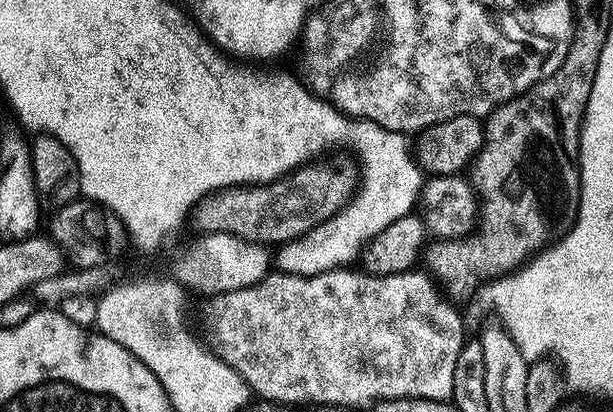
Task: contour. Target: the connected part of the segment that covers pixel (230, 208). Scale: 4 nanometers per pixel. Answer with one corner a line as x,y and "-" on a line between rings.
309,164
307,166
301,166
300,169
292,171
291,174
284,175
283,178
277,178
275,182
269,182
267,184
249,184
246,186
227,186
225,190
213,190
210,194
205,194
190,211
190,222
200,229
201,235
206,234
232,234
235,238
241,238
247,242
258,242
261,244
269,244
268,242
276,242
275,244
283,244
285,242
291,242
294,238
303,238
304,235
309,234
319,224
319,222
325,222
330,216
334,216
342,209
348,199
352,197
354,189
358,184
358,174
355,169
352,170
348,166
316,166
320,164

